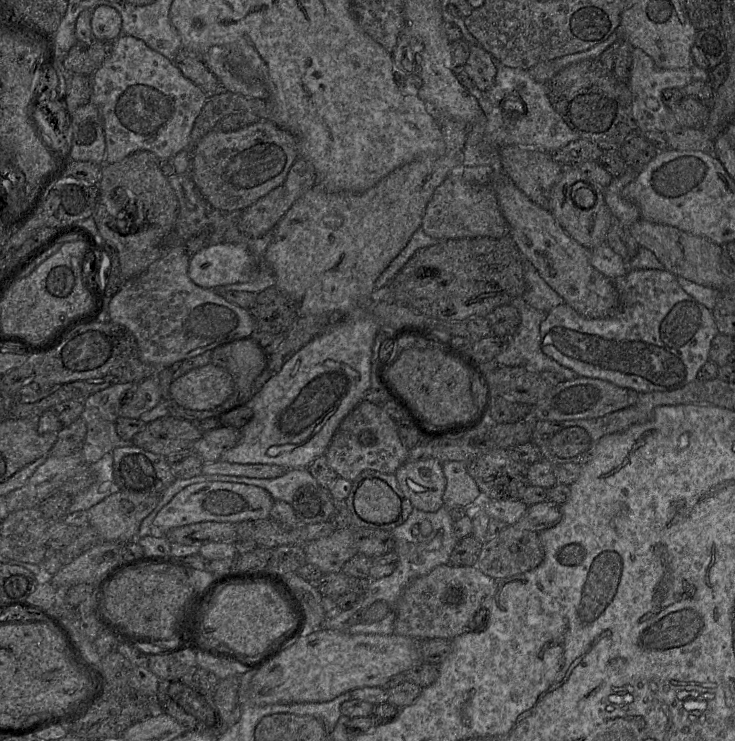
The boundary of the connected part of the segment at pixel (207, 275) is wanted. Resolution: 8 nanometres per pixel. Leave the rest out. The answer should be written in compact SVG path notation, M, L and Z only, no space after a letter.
M221 242L191 256L188 275L197 286L214 289L255 279L256 263L244 244Z

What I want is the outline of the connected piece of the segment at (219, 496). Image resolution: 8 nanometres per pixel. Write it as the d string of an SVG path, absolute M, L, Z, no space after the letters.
M220 481L191 484L178 492L158 512L151 525L150 535L153 537L165 537L166 533L173 528L206 521L240 523L245 520L266 519L270 517L273 504L274 499L266 490L252 485Z

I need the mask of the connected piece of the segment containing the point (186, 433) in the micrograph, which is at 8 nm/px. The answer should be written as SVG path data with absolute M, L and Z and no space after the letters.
M165 416L147 423L145 428L132 438L132 444L156 455L168 457L191 449L202 435L203 432L191 421Z

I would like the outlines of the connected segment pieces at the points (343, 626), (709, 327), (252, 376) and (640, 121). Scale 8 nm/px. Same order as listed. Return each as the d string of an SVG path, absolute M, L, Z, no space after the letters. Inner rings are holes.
M442 506L436 512L424 512L413 508L406 521L391 531L394 551L398 556L395 570L388 576L371 580L367 591L358 597L349 610L328 614L322 628L348 634L393 634L398 600L403 589L412 580L427 575L437 566L449 564L450 554L459 541L454 534L453 523L446 506ZM423 520L428 520L432 525L432 532L428 536L420 534L418 524Z
M629 270L625 275L612 280L619 295L619 305L609 316L603 318L587 318L577 313L572 307L563 303L550 310L540 324L541 350L560 365L573 370L578 376L596 378L613 383L619 387L632 389L637 393L671 391L684 387L695 381L702 366L709 361L711 342L719 333L712 311L699 304L678 284L677 277L667 270Z
M245 338L218 346L193 358L189 358L179 363L173 364L169 366L169 368L172 375L172 382L188 371L203 367L208 364L213 364L225 369L233 379L234 391L232 395L221 405L224 407L224 409L219 412L219 417L221 417L224 413L229 413L232 410L246 405L256 395L254 381L264 371L264 369L267 368L265 355L266 354L264 351L253 338Z
M639 48L632 51L632 69L629 86L633 95L632 114L637 130L667 132L678 127L677 121L664 103L666 90L682 88L693 80L690 69L659 69L653 59Z

